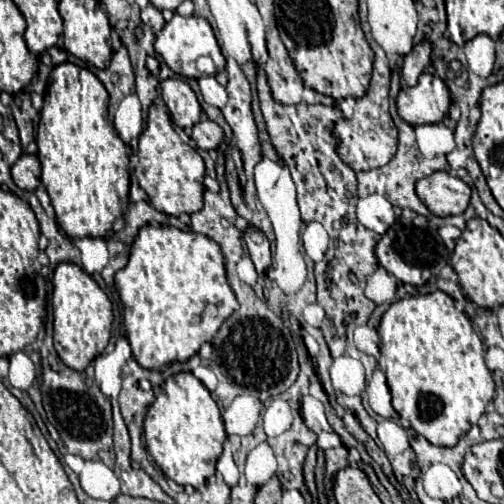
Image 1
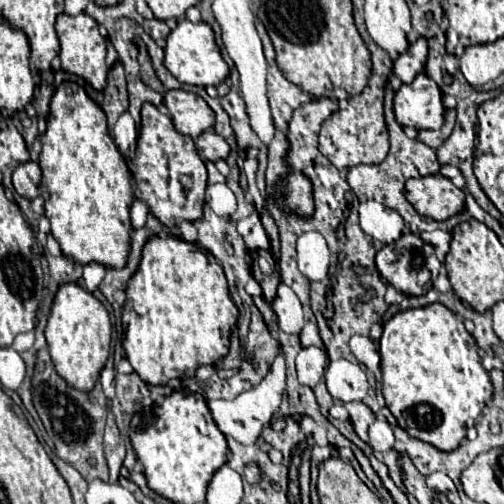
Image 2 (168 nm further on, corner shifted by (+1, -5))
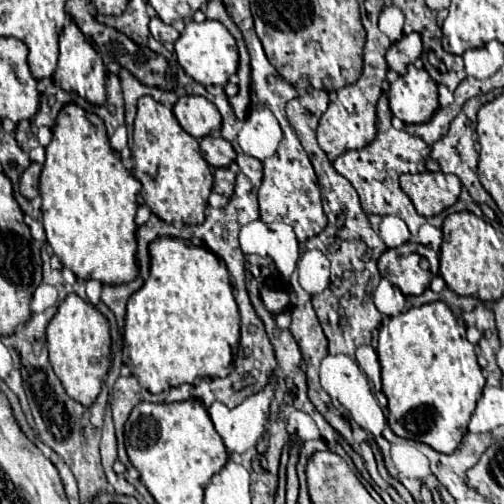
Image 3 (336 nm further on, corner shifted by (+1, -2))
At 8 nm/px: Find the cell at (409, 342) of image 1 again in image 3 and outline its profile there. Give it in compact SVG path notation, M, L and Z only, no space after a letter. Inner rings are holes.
M443 301L413 307L397 317L389 317L377 335L377 357L381 363L383 393L389 399L387 423L391 431L403 439L419 441L433 447L439 453L451 453L459 447L475 403L485 387L483 371L477 363L475 345L465 337L465 327L455 319L451 309Z

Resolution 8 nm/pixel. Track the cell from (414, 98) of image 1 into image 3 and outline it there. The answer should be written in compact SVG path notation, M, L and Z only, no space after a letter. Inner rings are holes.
M409 65L407 73L391 83L387 97L389 109L403 123L425 123L439 107L437 83L415 65Z

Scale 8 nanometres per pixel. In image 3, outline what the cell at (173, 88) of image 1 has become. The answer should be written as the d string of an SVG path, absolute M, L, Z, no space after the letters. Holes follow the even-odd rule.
M197 95L181 97L175 103L173 113L179 125L195 139L203 139L209 133L219 131L223 125L223 119L215 109L215 105L209 103L205 97L197 97Z

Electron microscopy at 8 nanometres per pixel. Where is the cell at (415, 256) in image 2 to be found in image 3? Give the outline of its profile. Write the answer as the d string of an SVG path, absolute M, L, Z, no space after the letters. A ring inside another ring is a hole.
M405 243L395 249L387 249L377 265L379 273L401 289L403 295L421 295L431 283L429 249L417 243Z

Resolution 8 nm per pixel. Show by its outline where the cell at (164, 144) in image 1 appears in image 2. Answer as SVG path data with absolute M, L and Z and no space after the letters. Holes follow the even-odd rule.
M143 104L141 108L141 132L133 164L135 180L141 188L141 200L149 206L157 220L165 226L179 226L185 220L195 222L203 218L207 168L199 158L193 140L179 134L171 118L153 104Z

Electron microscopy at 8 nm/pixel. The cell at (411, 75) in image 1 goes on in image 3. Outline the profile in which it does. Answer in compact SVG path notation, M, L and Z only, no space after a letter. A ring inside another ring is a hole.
M409 33L409 35L403 35L399 41L395 41L389 47L385 59L387 59L389 69L393 69L399 75L403 75L407 65L415 63L421 57L421 51L423 51L421 35L419 33Z

